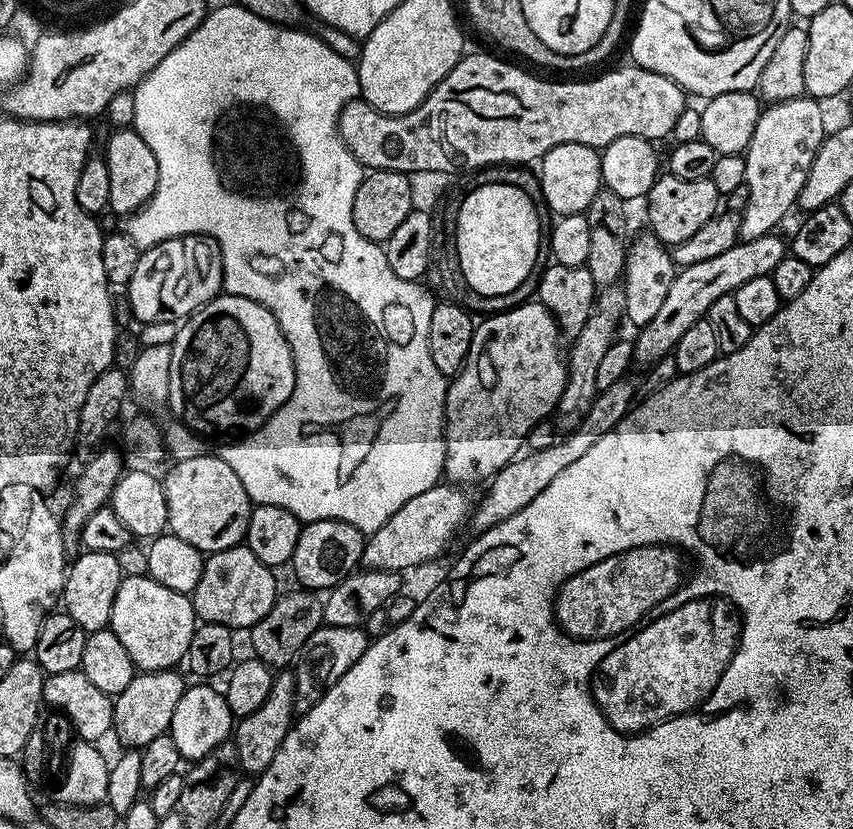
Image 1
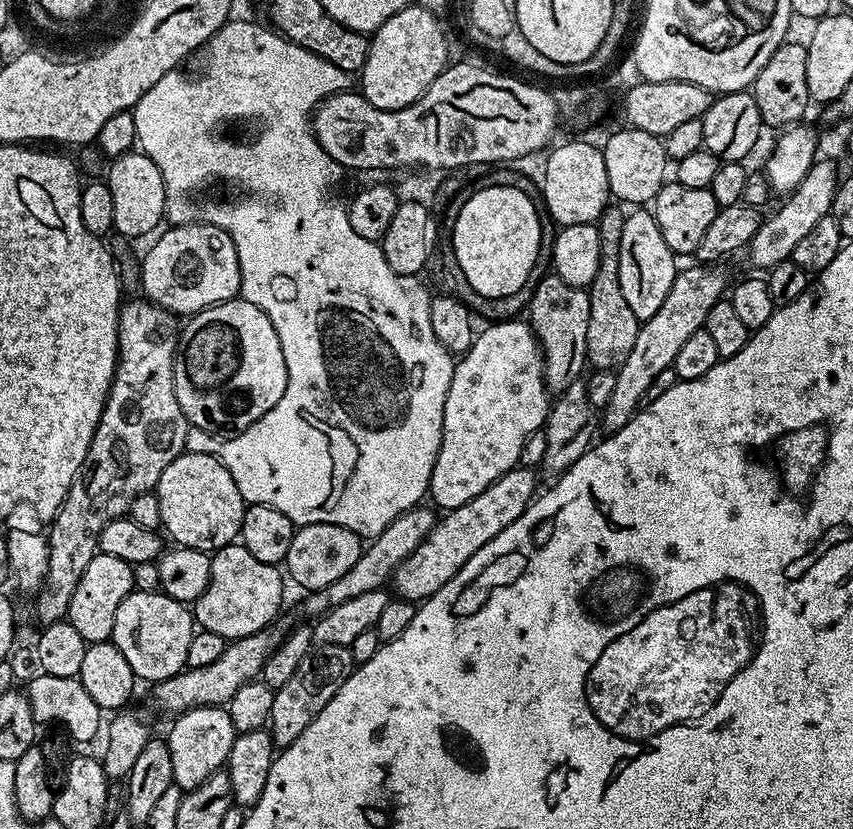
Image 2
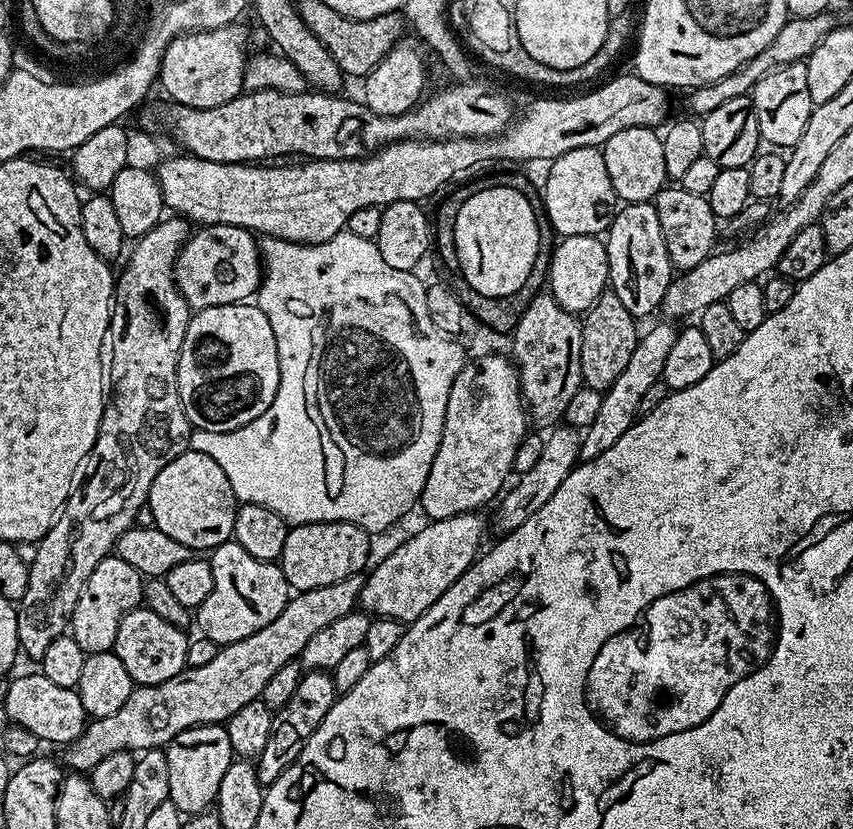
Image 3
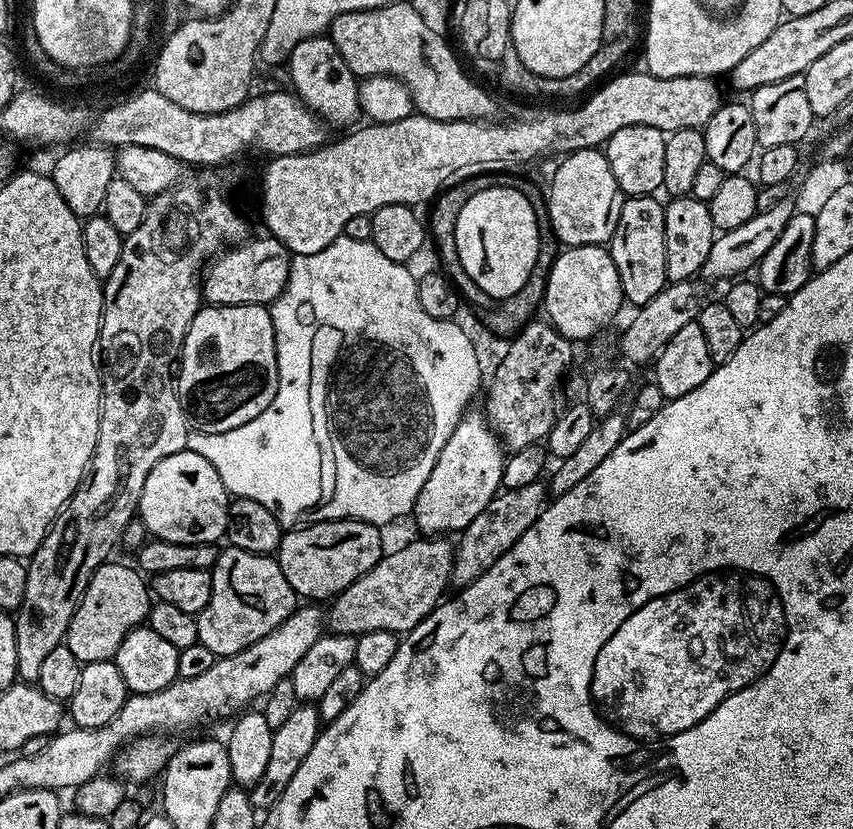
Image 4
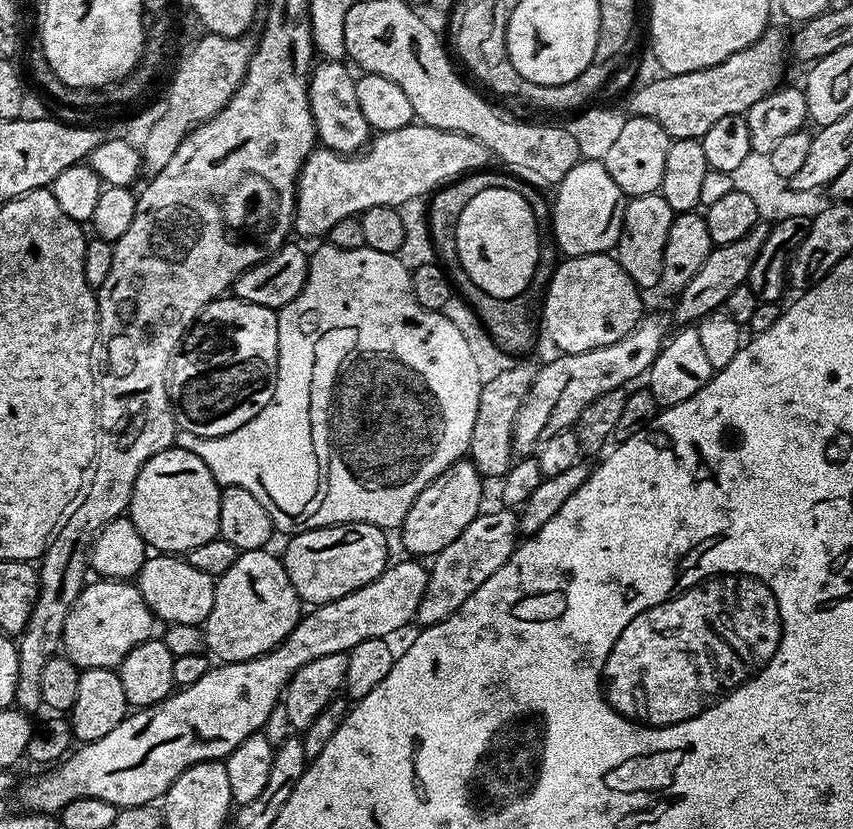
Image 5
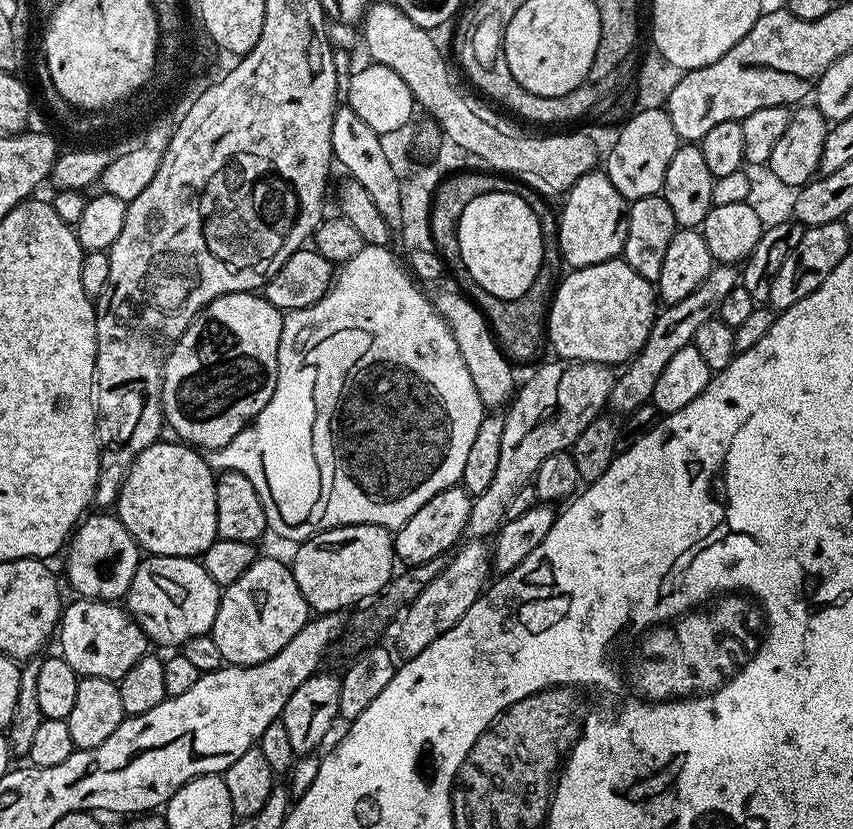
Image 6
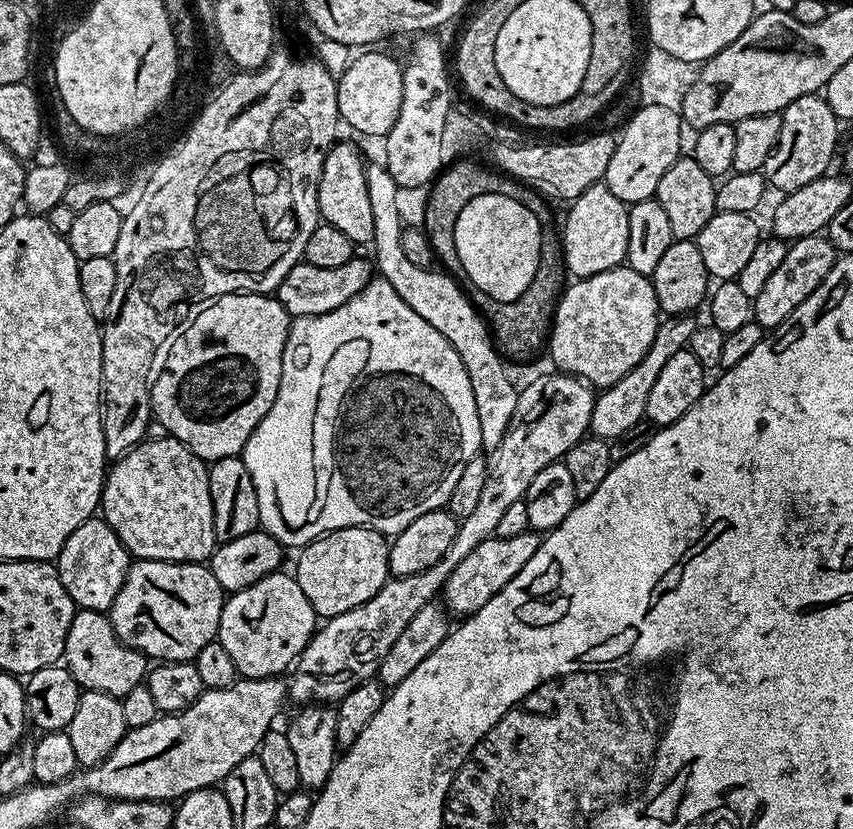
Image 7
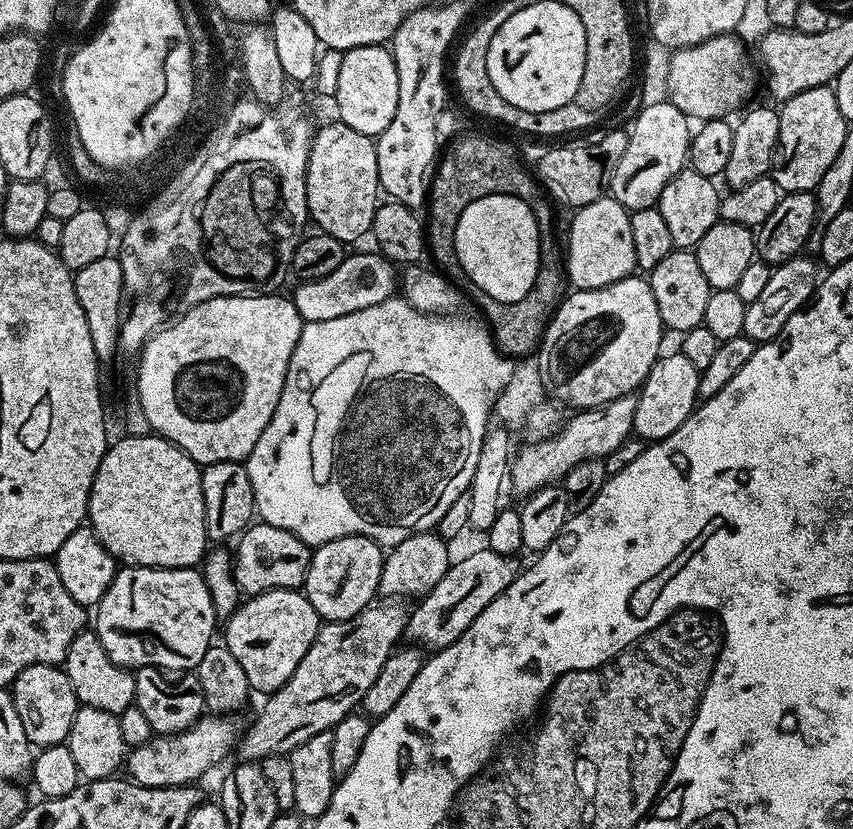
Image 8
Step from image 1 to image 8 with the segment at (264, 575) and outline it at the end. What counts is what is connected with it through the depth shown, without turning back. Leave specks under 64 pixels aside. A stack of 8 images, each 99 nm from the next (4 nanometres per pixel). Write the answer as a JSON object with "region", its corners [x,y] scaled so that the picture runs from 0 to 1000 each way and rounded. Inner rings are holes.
{"region":[[[322,709],[290,720],[260,758],[260,777],[270,784],[284,803],[297,836],[318,837],[329,830],[349,808],[349,799],[359,794],[359,784],[368,774],[376,755],[375,742],[355,713],[346,709]]]}

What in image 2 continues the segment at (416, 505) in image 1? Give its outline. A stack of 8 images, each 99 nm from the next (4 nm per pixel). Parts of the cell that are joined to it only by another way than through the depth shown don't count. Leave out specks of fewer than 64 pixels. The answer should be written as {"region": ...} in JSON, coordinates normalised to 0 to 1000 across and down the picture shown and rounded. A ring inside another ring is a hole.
{"region":[[[497,612],[482,613],[467,625],[462,625],[462,630],[457,630],[457,634],[453,634],[453,639],[448,639],[448,644],[440,647],[433,655],[436,657],[433,661],[430,657],[423,665],[420,678],[415,678],[415,683],[410,683],[410,688],[406,688],[406,692],[401,692],[401,697],[396,697],[396,702],[387,702],[387,707],[358,718],[361,719],[356,724],[358,741],[370,745],[383,738],[386,733],[396,731],[401,726],[410,726],[410,721],[420,721],[420,717],[431,717],[434,712],[450,709],[458,701],[464,684],[476,673],[481,673],[481,668],[485,668],[485,663],[490,663],[490,659],[511,633],[512,619],[505,612],[502,612],[503,614]]]}

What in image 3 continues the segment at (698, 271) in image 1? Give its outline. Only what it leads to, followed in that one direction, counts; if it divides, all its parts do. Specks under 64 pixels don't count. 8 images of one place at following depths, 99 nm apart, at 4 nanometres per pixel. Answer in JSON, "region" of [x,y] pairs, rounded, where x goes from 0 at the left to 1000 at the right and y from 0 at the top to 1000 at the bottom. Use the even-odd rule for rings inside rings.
{"region":[[[769,391],[760,402],[751,404],[743,417],[743,427],[739,427],[739,438],[734,440],[734,446],[725,451],[720,466],[707,469],[706,491],[701,493],[701,501],[696,509],[683,517],[680,533],[680,555],[695,555],[701,552],[701,548],[710,548],[734,519],[744,511],[748,505],[748,498],[753,490],[753,479],[757,476],[757,470],[767,466],[767,461],[776,457],[778,443],[781,441],[781,431],[785,427],[785,417],[790,417],[792,411],[794,397],[787,396],[783,391]]]}

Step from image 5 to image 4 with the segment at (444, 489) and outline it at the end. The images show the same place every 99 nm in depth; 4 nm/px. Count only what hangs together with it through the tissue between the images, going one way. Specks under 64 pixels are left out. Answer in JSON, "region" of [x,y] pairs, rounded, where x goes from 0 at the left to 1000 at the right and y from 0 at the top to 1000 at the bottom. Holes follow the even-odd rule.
{"region":[[[550,495],[537,509],[532,524],[518,538],[518,548],[513,548],[513,557],[509,557],[509,567],[504,567],[504,577],[490,591],[490,601],[481,619],[482,626],[488,626],[488,632],[494,637],[494,643],[506,649],[516,649],[522,644],[538,644],[544,641],[570,610],[574,610],[577,602],[584,597],[589,589],[589,572],[591,571],[591,557],[593,554],[592,542],[586,530],[577,522],[577,515],[567,505],[566,496]]]}

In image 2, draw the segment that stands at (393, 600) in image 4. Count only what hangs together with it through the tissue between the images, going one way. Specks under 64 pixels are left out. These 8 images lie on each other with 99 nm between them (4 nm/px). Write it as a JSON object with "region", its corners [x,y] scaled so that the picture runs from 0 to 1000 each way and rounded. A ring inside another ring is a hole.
{"region":[[[606,562],[584,577],[584,581],[570,586],[560,601],[551,601],[546,610],[524,614],[512,626],[511,633],[490,659],[490,663],[485,663],[481,673],[464,684],[457,701],[458,708],[464,708],[463,718],[471,724],[496,726],[518,712],[518,707],[523,707],[523,702],[528,702],[528,697],[532,697],[532,692],[537,692],[537,688],[542,688],[542,683],[546,683],[546,678],[551,678],[551,673],[556,673],[556,668],[560,668],[560,663],[574,654],[574,649],[593,639],[598,630],[603,630],[619,614],[631,593],[628,579],[628,565]]]}

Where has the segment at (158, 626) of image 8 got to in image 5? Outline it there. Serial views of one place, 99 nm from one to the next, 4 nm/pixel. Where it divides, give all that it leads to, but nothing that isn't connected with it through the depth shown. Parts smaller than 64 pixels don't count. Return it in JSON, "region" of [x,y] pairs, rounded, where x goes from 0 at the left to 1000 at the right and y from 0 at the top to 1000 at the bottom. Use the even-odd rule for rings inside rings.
{"region":[[[178,668],[172,672],[162,696],[162,708],[171,731],[176,731],[184,749],[193,748],[193,754],[225,753],[238,754],[239,747],[251,731],[253,700],[227,688],[219,674],[206,668]]]}

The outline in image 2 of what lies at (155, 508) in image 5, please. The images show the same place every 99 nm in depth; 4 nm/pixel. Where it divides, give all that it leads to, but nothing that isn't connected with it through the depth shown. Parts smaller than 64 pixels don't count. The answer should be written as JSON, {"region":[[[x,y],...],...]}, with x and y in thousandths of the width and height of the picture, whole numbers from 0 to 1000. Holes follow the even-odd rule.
{"region":[[[231,543],[217,544],[204,552],[195,567],[190,567],[190,577],[181,592],[185,601],[185,615],[190,615],[188,630],[191,641],[197,641],[210,660],[252,668],[256,662],[264,661],[280,648],[288,609],[279,586],[274,586],[274,577],[270,577],[270,567],[265,567],[265,562],[260,562],[260,557],[252,550]]]}

